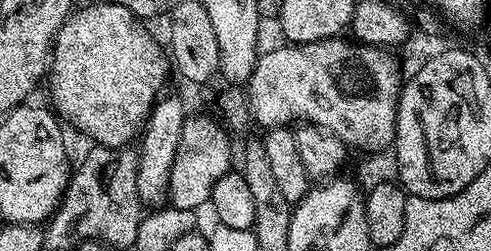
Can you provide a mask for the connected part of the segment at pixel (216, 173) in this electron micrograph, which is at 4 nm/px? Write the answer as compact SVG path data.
M189 115L185 119L178 154L174 154L174 166L170 166L166 200L178 210L203 209L203 204L205 207L211 201L214 182L218 182L218 178L233 167L232 148L228 145L229 133L219 123L212 124L211 118L206 115Z

